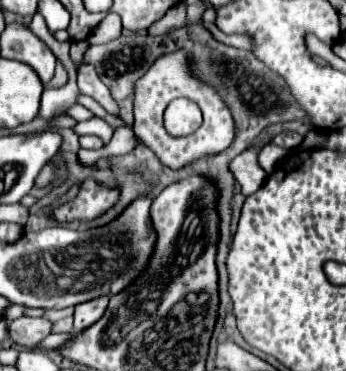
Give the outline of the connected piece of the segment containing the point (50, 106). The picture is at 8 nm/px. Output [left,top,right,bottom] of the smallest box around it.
[40,76,80,118]

